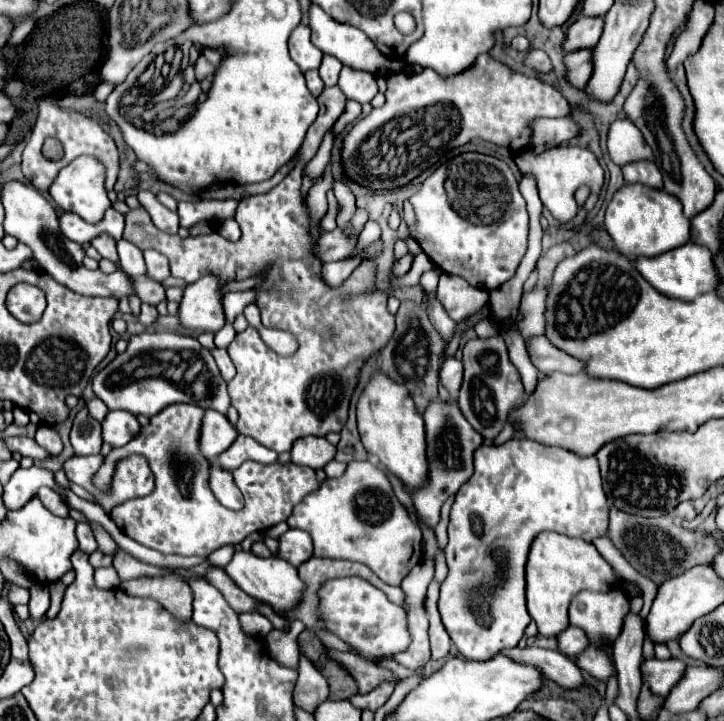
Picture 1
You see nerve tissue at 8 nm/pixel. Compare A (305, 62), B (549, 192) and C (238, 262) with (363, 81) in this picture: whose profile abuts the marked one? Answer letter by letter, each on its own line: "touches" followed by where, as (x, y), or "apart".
A: apart
B: apart
C: touches (342, 91)

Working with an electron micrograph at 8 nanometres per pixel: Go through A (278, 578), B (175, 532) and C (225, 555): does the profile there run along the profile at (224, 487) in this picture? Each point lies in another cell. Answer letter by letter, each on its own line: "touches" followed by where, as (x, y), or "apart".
A: apart
B: touches (215, 496)
C: apart

